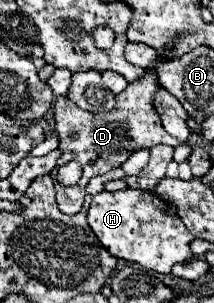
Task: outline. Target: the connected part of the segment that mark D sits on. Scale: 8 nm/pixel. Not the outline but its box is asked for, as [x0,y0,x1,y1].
[51,36,181,180]

